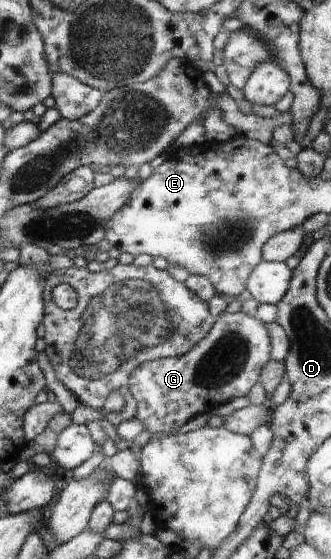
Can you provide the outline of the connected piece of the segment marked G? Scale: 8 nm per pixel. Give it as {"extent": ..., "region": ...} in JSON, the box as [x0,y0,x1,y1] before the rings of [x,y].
{"extent":[129,310,272,434],"region":[[[241,310],[232,314],[231,312],[223,312],[222,314],[215,317],[213,327],[209,330],[209,333],[201,340],[198,344],[195,344],[187,353],[180,355],[179,357],[172,358],[155,358],[154,360],[146,361],[141,365],[138,365],[132,372],[129,378],[129,387],[133,397],[136,401],[136,418],[144,425],[144,429],[154,433],[170,433],[175,434],[178,429],[189,421],[189,419],[195,417],[200,413],[211,413],[216,407],[235,399],[235,397],[246,396],[249,393],[249,389],[259,381],[259,376],[262,367],[267,363],[272,357],[270,337],[268,329],[264,326],[265,323],[256,317],[251,317],[250,315],[245,315]]]}

